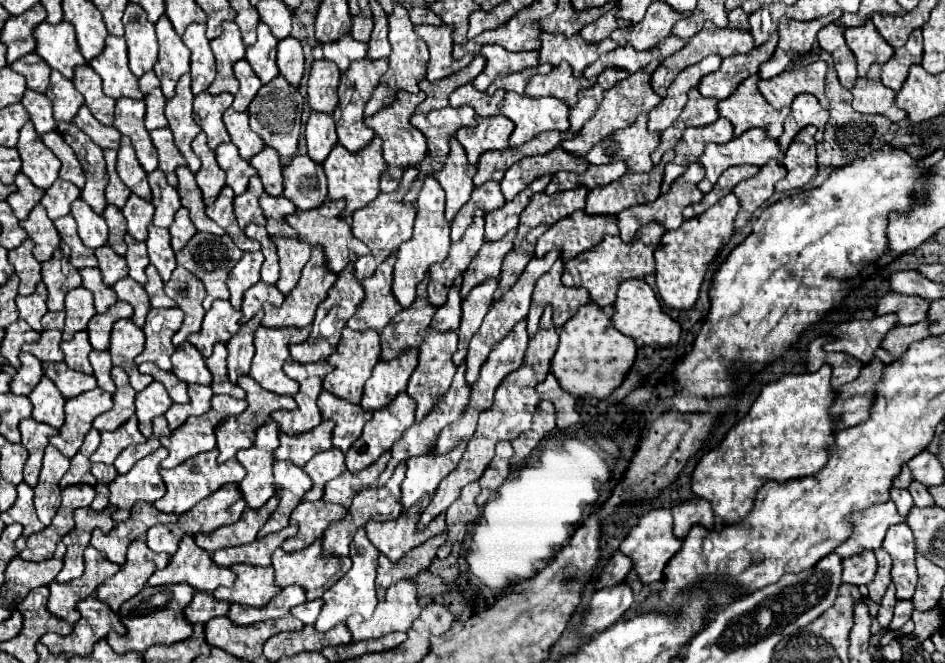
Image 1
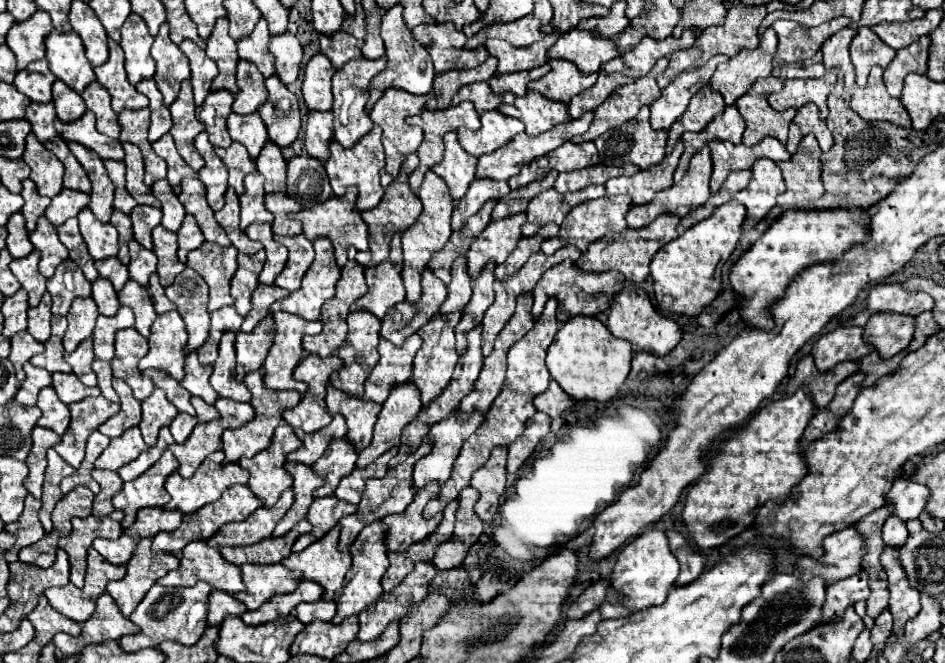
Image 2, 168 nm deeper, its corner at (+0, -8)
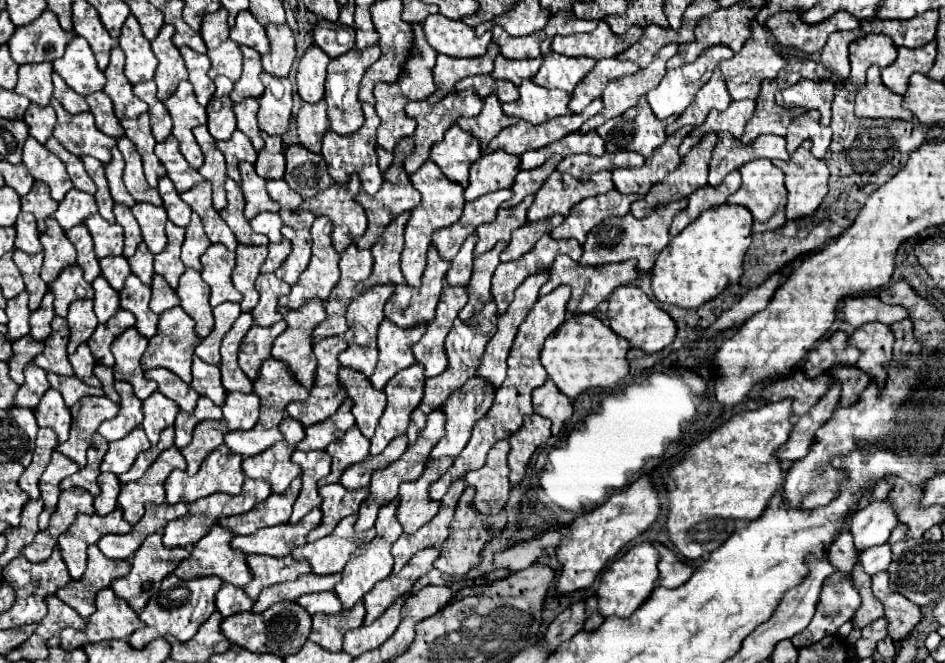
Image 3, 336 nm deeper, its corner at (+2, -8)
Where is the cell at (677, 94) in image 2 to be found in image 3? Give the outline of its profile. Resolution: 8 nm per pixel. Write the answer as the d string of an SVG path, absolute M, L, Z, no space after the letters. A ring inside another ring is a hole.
M717 44L717 46L707 48L695 62L683 64L683 66L679 66L679 68L671 68L671 70L665 74L665 78L661 80L661 84L655 86L651 92L647 92L647 100L649 100L655 116L659 116L661 120L667 120L667 118L671 118L671 116L683 114L683 112L687 110L687 106L693 102L693 98L695 98L695 94L699 92L699 88L701 88L703 84L707 84L707 80L711 78L715 66L717 66L721 60L733 58L733 54L735 54L735 52L733 52L731 48Z

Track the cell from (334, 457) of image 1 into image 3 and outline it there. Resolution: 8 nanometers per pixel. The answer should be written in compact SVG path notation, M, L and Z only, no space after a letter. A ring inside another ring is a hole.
M357 426L349 428L341 440L331 442L325 448L331 454L331 458L333 458L331 474L327 478L323 478L319 482L319 486L331 484L331 482L339 482L339 478L345 472L347 466L351 466L351 464L355 464L359 460L365 460L369 456L369 446L371 446L369 438L365 438Z

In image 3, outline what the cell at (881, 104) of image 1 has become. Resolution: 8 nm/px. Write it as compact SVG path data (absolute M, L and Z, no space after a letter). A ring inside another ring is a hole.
M871 66L867 70L867 82L861 90L857 90L855 114L859 118L897 118L897 120L913 120L911 112L901 106L901 96L891 92L881 82L881 70Z

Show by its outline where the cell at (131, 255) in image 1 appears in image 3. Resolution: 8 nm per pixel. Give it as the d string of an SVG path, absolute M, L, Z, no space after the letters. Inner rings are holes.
M139 244L137 252L129 258L129 264L131 264L131 272L135 276L139 276L139 280L147 286L151 286L151 280L153 280L153 254L147 250L145 244Z

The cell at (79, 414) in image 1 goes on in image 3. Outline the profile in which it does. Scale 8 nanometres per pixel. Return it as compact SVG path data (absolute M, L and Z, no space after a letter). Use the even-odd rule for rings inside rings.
M107 396L101 398L83 398L73 408L73 426L67 442L57 446L57 452L75 460L81 468L87 464L87 448L91 446L91 438L97 432L99 424L115 418L119 412L119 404L111 402Z

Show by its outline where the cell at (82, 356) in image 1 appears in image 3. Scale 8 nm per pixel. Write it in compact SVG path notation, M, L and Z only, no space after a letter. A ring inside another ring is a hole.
M81 344L81 346L77 348L77 352L75 352L73 356L69 356L69 362L73 364L75 376L77 376L79 380L83 380L83 382L89 384L89 386L101 386L101 382L99 382L97 376L93 374L95 358L93 358L93 354L91 354L91 350L89 350L87 344Z

